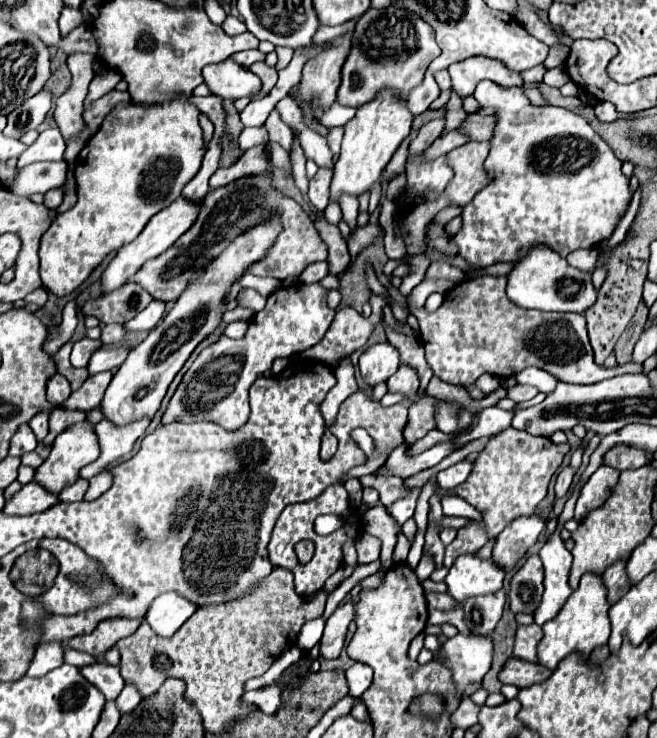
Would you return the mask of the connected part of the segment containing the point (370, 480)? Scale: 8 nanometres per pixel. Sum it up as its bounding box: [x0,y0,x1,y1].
[358,475,408,505]

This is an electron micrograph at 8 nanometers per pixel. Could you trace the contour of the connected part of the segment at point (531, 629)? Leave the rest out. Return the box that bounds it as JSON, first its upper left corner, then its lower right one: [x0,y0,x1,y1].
[514,623,542,663]

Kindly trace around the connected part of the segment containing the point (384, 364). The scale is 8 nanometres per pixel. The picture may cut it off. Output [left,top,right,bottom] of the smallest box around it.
[360,343,400,387]

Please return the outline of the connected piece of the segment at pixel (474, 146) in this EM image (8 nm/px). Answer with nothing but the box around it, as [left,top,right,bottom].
[442,141,490,205]

